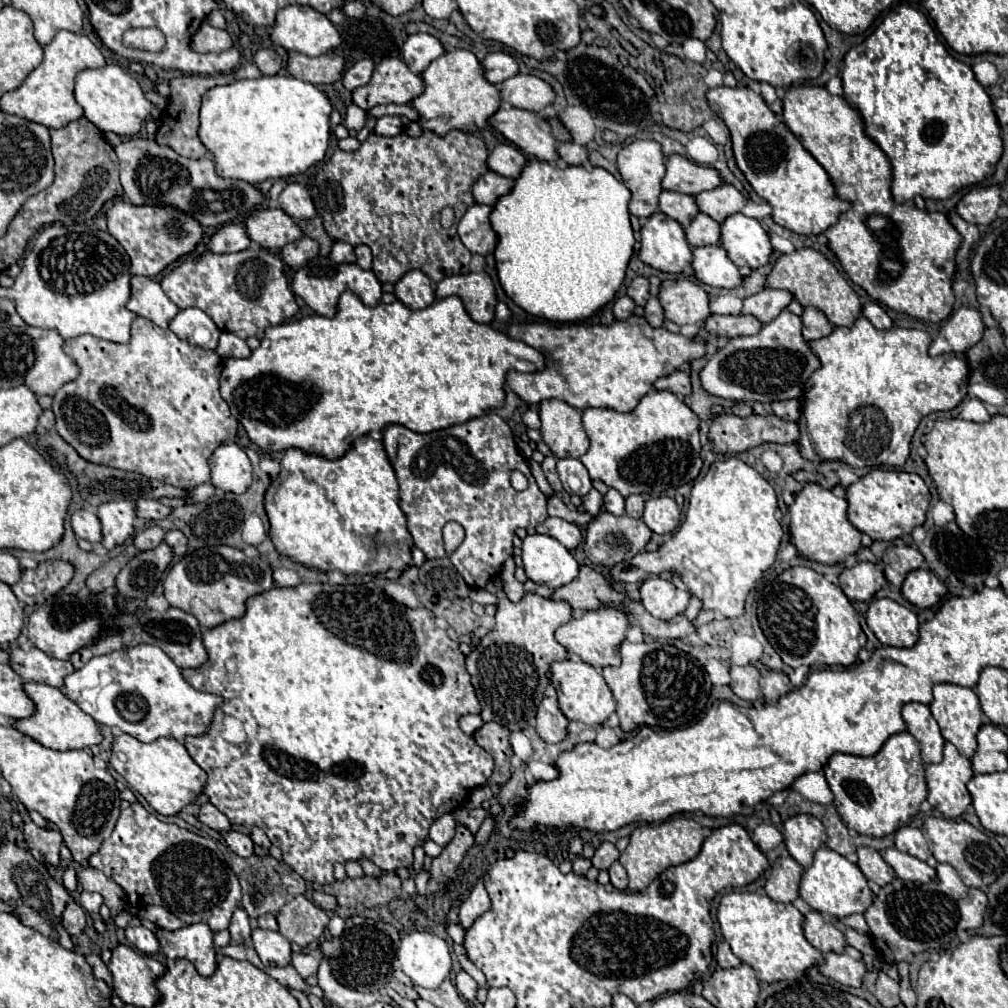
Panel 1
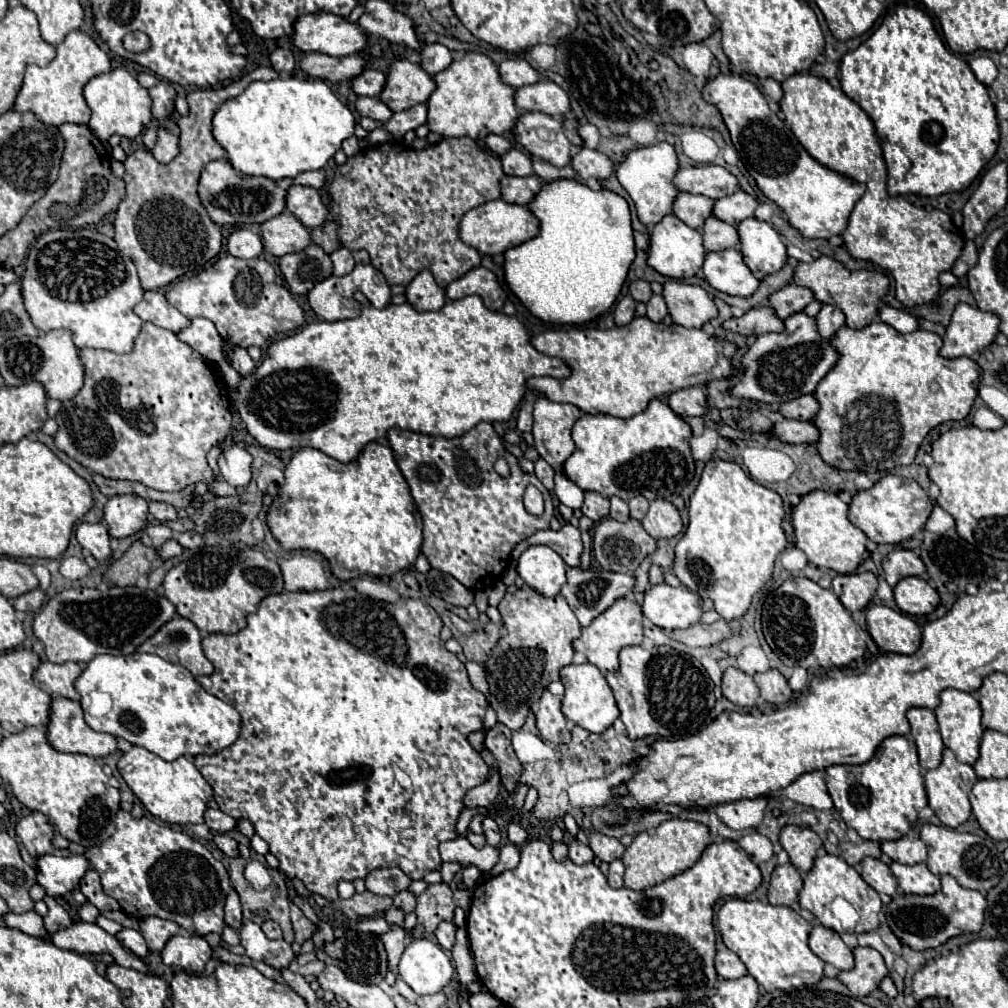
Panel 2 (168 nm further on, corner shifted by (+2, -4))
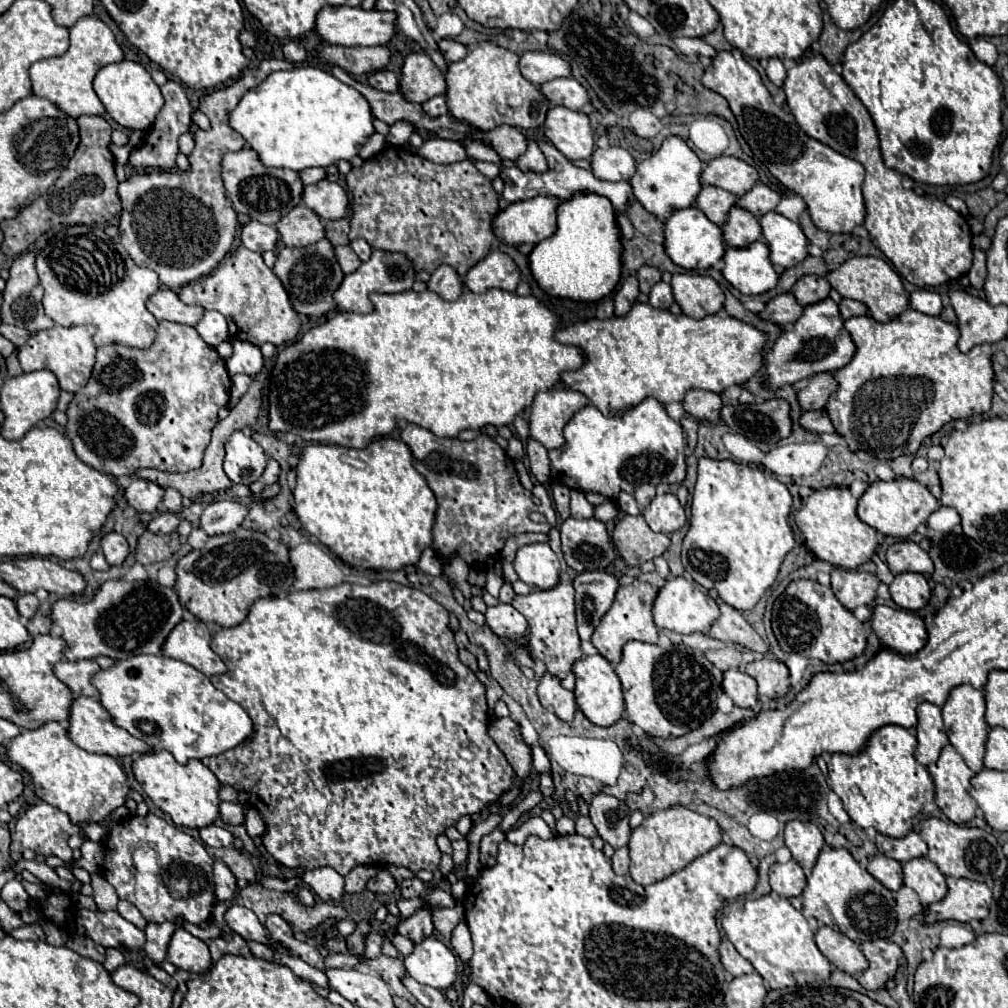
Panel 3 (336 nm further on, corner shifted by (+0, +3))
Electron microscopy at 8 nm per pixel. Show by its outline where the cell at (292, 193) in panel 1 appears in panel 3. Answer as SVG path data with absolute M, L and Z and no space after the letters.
M327 179L307 185L303 189L301 203L311 211L315 211L323 221L341 219L347 213L347 193L339 183Z

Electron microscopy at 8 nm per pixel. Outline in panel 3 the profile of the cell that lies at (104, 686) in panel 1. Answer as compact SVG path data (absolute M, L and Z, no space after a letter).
M135 655L97 671L91 683L117 727L145 741L151 749L167 749L179 763L233 749L253 731L253 721L239 703L227 699L201 671L179 659Z

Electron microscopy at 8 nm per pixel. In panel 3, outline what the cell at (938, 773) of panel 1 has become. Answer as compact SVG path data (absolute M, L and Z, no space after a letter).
M947 745L937 763L927 767L935 783L935 803L953 823L967 823L973 819L977 803L967 787L975 775L953 745Z

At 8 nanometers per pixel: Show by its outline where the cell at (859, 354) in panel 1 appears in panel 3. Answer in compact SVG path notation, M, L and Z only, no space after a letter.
M907 309L907 311L903 311L901 315L889 319L889 323L877 323L877 321L873 321L871 317L863 315L863 317L847 319L847 321L843 323L843 327L849 331L849 335L851 335L851 339L853 339L853 343L855 343L855 355L853 355L853 359L851 359L847 365L843 365L841 369L837 369L837 371L831 373L833 379L835 379L835 383L837 383L837 391L829 397L829 401L827 401L827 405L825 405L825 411L827 411L829 419L833 421L835 433L839 433L839 435L847 441L847 445L849 445L849 449L851 449L853 453L865 451L865 453L873 455L873 457L879 459L879 461L891 461L891 459L901 457L901 455L915 455L917 449L923 445L923 441L925 441L927 437L931 437L935 431L939 431L939 429L941 429L945 423L949 423L951 419L965 419L965 417L969 417L969 415L973 415L973 413L985 413L985 411L989 411L989 407L991 407L991 397L993 397L993 367L991 367L991 359L989 359L979 347L971 349L969 353L961 353L961 351L957 349L957 339L959 339L959 329L957 329L957 325L947 323L947 321L941 321L939 317L931 317L931 315L925 315L925 313Z

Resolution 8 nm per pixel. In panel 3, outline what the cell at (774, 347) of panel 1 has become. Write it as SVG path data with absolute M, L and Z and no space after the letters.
M823 299L821 303L807 305L803 315L787 329L781 329L777 341L767 351L765 357L765 375L761 383L769 391L777 391L783 385L799 385L801 381L819 375L831 373L851 361L855 353L855 345L851 335L843 329L843 319L839 315L837 303L833 299Z

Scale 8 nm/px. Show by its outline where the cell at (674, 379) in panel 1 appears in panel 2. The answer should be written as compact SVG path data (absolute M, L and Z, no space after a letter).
M691 386L687 390L673 392L671 396L667 396L667 404L681 418L703 416L707 412L707 396L701 386Z

